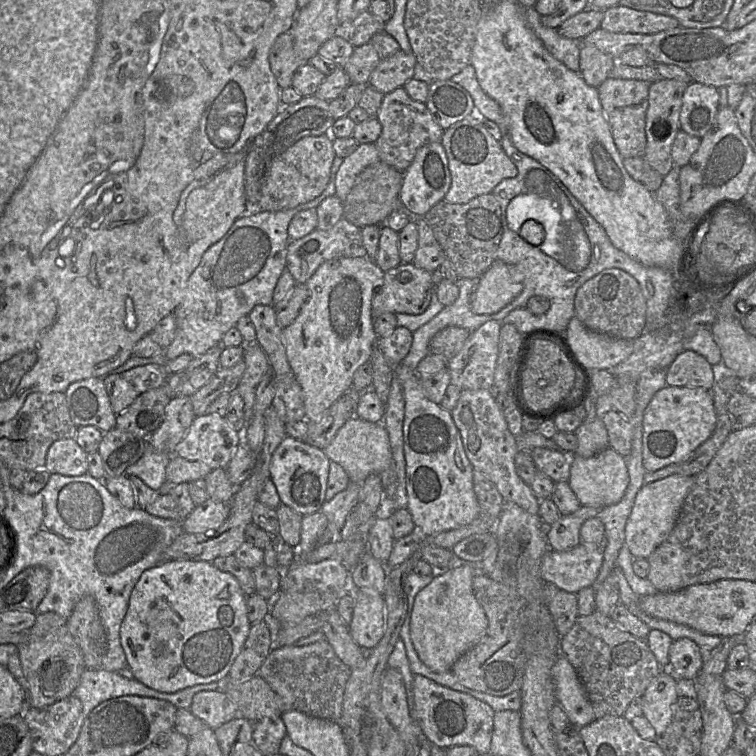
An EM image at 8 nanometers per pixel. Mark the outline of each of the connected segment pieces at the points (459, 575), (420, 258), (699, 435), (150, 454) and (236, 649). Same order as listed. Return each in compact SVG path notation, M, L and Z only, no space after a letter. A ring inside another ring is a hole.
M464 565L435 576L415 597L410 638L420 660L432 671L449 672L457 659L486 634L488 620L473 592L475 569Z
M421 217L416 225L418 229L418 246L411 263L417 268L434 273L441 266L446 256L426 220Z
M666 385L657 391L643 416L642 461L647 472L684 462L706 441L716 427L716 413L710 391L702 387Z
M147 446L141 458L126 469L125 475L137 476L151 489L158 491L166 481L166 467L170 457Z
M171 560L145 570L140 575L130 594L127 612L120 627L121 646L134 679L149 688L163 693L175 693L199 684L223 683L228 678L229 671L249 635L252 625L247 617L246 599L247 596L242 591L235 576L219 570L211 562Z

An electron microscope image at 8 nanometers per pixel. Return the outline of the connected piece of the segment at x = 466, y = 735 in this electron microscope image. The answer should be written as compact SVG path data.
M419 674L413 677L413 695L414 705L410 715L431 745L444 749L467 745L475 748L479 755L489 754L495 711L487 703Z

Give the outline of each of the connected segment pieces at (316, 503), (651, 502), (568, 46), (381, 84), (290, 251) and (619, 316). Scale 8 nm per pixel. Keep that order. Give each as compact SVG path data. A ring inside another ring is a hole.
M286 436L274 451L269 466L281 503L302 516L320 511L325 502L330 462L324 449Z
M672 474L640 488L626 523L624 542L635 559L647 559L668 538L693 483L693 476Z
M533 7L525 9L525 18L549 53L569 70L579 73L580 40L565 38L557 29L542 25L541 15Z
M399 50L394 55L380 60L371 73L368 84L382 94L387 94L398 87L403 87L413 78L416 63L412 51Z
M342 217L329 230L323 231L316 228L299 239L290 240L286 254L286 269L297 284L305 284L318 267L327 260L337 257L366 257L366 255L361 228Z
M604 269L576 291L575 316L590 330L615 338L634 340L644 333L646 300L638 281L618 269Z

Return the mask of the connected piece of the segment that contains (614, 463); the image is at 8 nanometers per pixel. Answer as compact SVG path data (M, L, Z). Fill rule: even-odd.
M610 446L588 458L573 454L568 483L581 506L604 508L616 504L623 498L629 484L626 460Z

